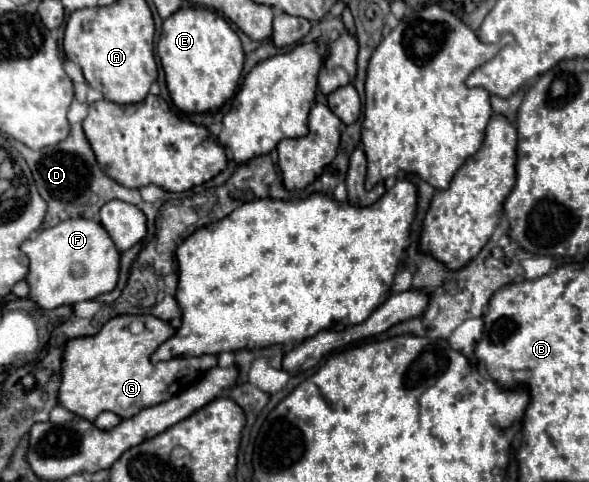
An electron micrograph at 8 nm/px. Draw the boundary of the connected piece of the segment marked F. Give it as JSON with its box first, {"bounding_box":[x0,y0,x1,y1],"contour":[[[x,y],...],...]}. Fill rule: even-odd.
{"bounding_box":[20,218,120,310],"contour":[[[70,218],[52,228],[38,232],[36,238],[30,238],[20,244],[20,250],[28,256],[28,276],[26,282],[30,286],[28,298],[40,310],[52,310],[58,306],[72,306],[84,300],[92,300],[100,294],[114,290],[118,282],[120,270],[120,252],[112,246],[108,234],[96,220],[86,218]],[[72,262],[80,262],[84,266],[84,274],[74,278],[70,272]]]}

